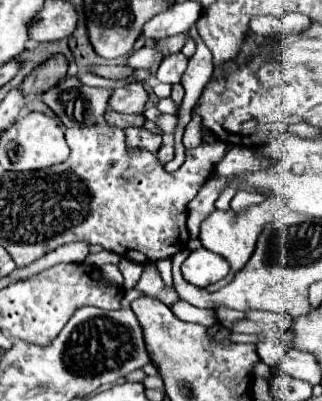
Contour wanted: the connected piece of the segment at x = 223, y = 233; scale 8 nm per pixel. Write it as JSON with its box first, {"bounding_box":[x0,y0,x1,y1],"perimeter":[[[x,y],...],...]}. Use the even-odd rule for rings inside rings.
{"bounding_box":[199,202,287,272],"perimeter":[[[261,202],[257,206],[251,206],[249,210],[245,210],[245,214],[239,214],[239,216],[233,210],[227,210],[227,212],[215,210],[207,220],[203,220],[199,240],[201,240],[203,248],[225,258],[231,266],[231,272],[239,272],[239,270],[243,270],[247,260],[251,258],[251,254],[255,250],[255,242],[257,242],[263,226],[267,222],[273,222],[285,210],[287,210],[285,202]]]}

